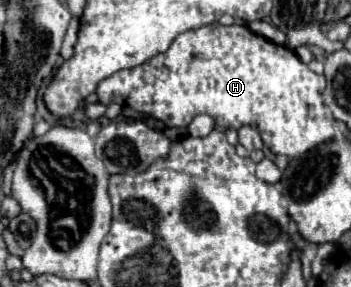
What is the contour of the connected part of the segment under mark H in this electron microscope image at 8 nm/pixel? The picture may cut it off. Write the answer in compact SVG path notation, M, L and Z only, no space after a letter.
M210 23L200 29L180 33L166 53L160 53L134 69L124 69L104 79L96 93L98 101L104 105L120 103L140 113L148 113L170 127L186 127L196 115L204 113L210 115L216 121L216 127L222 131L250 125L260 131L264 145L274 155L302 157L318 145L334 139L334 119L322 103L324 83L324 75L310 71L308 65L284 45L276 45L262 35L254 35L246 25L226 27L220 23Z

